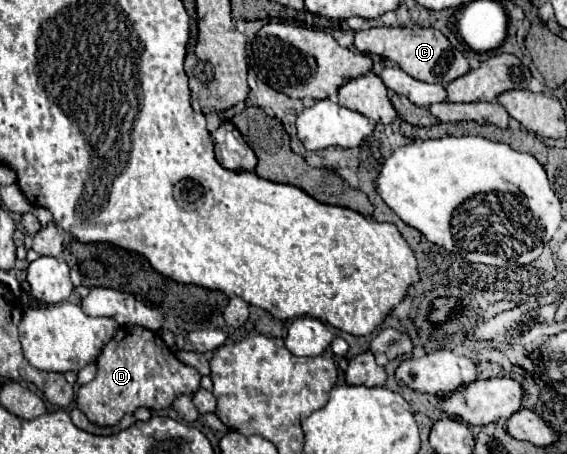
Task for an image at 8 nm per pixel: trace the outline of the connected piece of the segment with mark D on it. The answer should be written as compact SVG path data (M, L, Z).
M121 326L101 348L95 364L95 378L77 390L77 406L91 422L99 426L113 426L125 414L133 414L141 406L149 410L169 408L177 396L199 390L201 374L177 360L163 338L147 328Z

